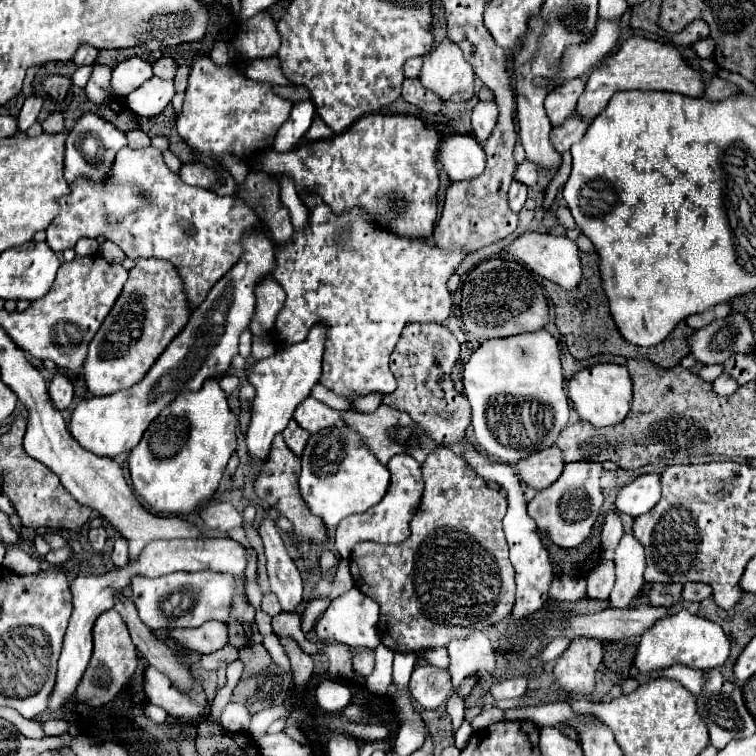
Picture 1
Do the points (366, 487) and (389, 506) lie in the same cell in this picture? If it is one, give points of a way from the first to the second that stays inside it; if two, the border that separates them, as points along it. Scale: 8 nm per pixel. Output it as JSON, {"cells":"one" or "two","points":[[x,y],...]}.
{"cells":"two","points":[[332,532],[342,519],[350,515],[365,513],[382,500],[390,482],[390,472],[386,466]]}

